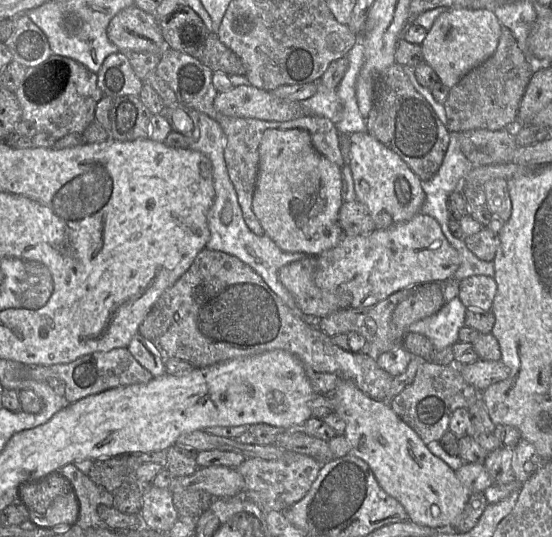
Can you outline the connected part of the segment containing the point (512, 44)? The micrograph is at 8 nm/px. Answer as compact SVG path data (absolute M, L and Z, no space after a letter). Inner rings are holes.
M502 28L494 54L484 63L469 71L455 86L443 104L450 132L474 129L491 131L516 127L519 106L533 74L533 66L520 49L516 38L508 28Z

